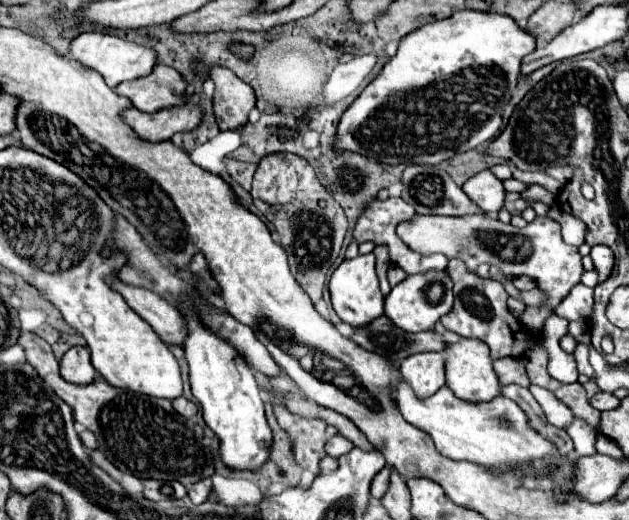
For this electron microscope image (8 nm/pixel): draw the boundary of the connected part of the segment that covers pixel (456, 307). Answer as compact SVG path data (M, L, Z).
M449 260L449 266L445 272L453 280L453 294L455 294L453 308L445 316L441 316L441 324L447 330L451 330L459 336L483 340L491 348L493 360L507 358L507 356L521 358L529 350L529 346L539 346L539 348L547 350L547 354L549 354L549 374L555 380L561 380L561 382L575 382L577 380L575 358L571 354L565 354L559 346L559 340L567 334L567 324L569 324L567 320L559 318L557 314L551 314L547 318L547 326L541 332L531 332L507 308L509 294L505 292L501 282L489 280L489 278L479 278L477 274L469 272L461 260Z

